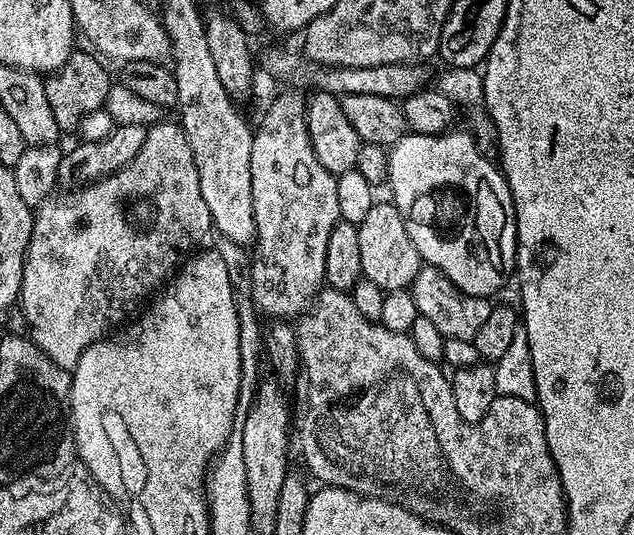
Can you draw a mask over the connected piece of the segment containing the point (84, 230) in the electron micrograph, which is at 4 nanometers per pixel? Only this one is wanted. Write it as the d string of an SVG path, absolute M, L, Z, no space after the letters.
M158 122L146 131L143 146L139 150L139 154L135 154L135 158L130 164L124 164L118 172L112 172L104 180L96 181L90 187L93 189L73 208L74 214L77 215L77 221L70 228L64 228L61 225L61 212L57 208L45 206L36 213L33 221L33 237L29 243L29 248L25 251L25 269L21 279L19 305L21 304L22 310L25 311L25 320L29 323L27 332L33 343L38 344L43 350L43 354L47 354L47 358L51 358L51 362L55 362L61 368L66 370L73 369L79 362L79 358L88 344L92 344L94 340L101 339L110 330L124 325L176 273L186 257L198 247L196 244L208 234L209 228L211 232L213 218L211 213L208 212L207 204L203 200L199 175L195 168L195 160L192 158L191 145L187 140L187 134L184 133L180 123L165 123Z

